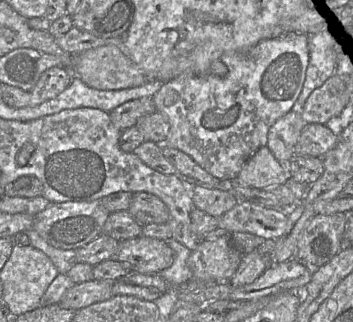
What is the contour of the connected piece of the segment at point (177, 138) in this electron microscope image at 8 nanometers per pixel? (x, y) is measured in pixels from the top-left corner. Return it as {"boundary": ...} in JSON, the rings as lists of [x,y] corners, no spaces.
{"boundary":[[[287,33],[282,37],[263,40],[247,52],[225,53],[220,61],[227,67],[227,73],[224,76],[184,73],[169,82],[163,83],[159,91],[152,98],[156,111],[164,115],[170,124],[170,131],[166,142],[159,145],[166,145],[182,151],[218,180],[230,181],[237,178],[242,166],[253,153],[267,145],[267,135],[270,127],[293,108],[305,81],[309,61],[309,39],[301,33]]]}

